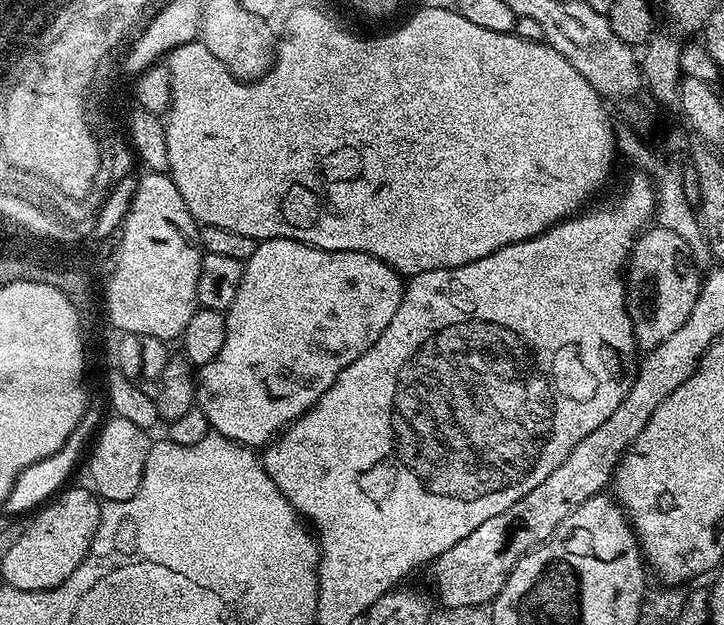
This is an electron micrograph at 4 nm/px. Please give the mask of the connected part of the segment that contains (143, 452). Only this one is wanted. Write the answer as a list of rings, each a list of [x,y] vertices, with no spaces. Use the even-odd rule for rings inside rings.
[[[113,415],[111,419],[99,425],[91,445],[92,457],[88,460],[90,484],[101,501],[134,498],[146,470],[150,447],[149,433],[145,429],[134,426],[134,422],[126,422],[121,416]]]

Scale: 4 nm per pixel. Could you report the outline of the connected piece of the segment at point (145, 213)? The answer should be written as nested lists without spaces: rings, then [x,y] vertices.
[[[145,171],[136,181],[136,193],[130,202],[130,210],[124,215],[124,222],[118,232],[118,251],[116,253],[116,268],[107,277],[108,296],[106,292],[106,304],[108,300],[108,320],[117,328],[117,333],[129,332],[135,336],[153,336],[165,342],[172,342],[172,339],[183,337],[186,330],[186,322],[196,313],[196,291],[198,290],[198,270],[200,269],[200,258],[202,249],[198,235],[198,221],[190,214],[186,202],[182,202],[182,194],[178,194],[178,186],[173,182],[168,172]]]

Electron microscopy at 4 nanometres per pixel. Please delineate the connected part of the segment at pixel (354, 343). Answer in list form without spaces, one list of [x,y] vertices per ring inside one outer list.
[[[286,238],[259,241],[254,254],[244,264],[238,295],[235,296],[234,302],[226,313],[226,342],[222,342],[222,350],[218,350],[218,358],[199,365],[198,371],[195,373],[195,407],[200,408],[202,414],[206,414],[209,429],[215,435],[225,436],[226,439],[233,440],[235,444],[243,444],[244,447],[253,450],[260,450],[271,444],[289,424],[293,424],[303,412],[309,412],[316,405],[318,398],[322,398],[322,394],[326,394],[326,390],[330,390],[334,378],[338,378],[338,374],[346,366],[350,366],[350,362],[354,362],[362,354],[366,354],[366,350],[370,350],[370,346],[374,342],[378,342],[382,330],[386,330],[386,326],[390,326],[390,318],[394,318],[398,306],[404,301],[404,286],[405,281],[399,272],[393,270],[386,261],[374,258],[370,254],[350,250],[327,252],[321,248],[311,248],[308,244]]]

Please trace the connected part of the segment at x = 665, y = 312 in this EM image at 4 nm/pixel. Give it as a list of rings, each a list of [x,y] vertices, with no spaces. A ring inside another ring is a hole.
[[[652,226],[637,236],[628,253],[624,293],[637,349],[647,350],[666,342],[666,338],[670,338],[670,334],[690,318],[701,283],[702,276],[692,252],[678,234]]]

